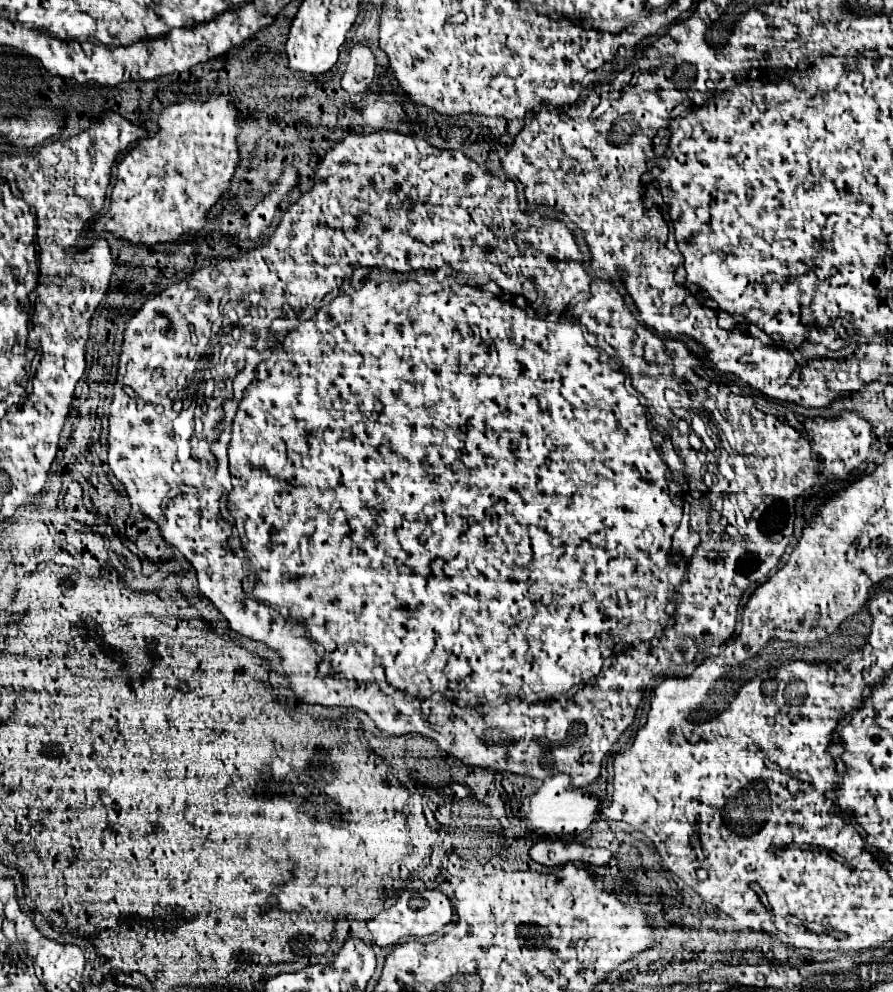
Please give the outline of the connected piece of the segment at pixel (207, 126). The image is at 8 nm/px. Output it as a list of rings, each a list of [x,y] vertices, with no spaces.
[[[210,95],[208,101],[186,101],[166,107],[158,115],[158,133],[142,139],[118,163],[110,209],[103,215],[110,222],[106,229],[98,227],[96,219],[92,223],[94,235],[108,231],[130,242],[132,225],[132,245],[150,247],[176,241],[182,233],[204,229],[208,211],[230,189],[240,163],[236,121],[238,111],[228,95]]]

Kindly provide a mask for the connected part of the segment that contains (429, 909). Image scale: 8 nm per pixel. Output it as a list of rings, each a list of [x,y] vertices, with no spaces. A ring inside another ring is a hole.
[[[438,889],[402,891],[398,901],[388,911],[382,911],[380,915],[368,919],[366,925],[380,947],[390,947],[402,937],[426,937],[426,935],[438,933],[446,923],[452,921],[452,915],[454,915],[454,909],[450,899]]]

